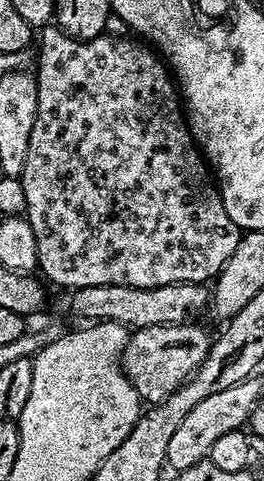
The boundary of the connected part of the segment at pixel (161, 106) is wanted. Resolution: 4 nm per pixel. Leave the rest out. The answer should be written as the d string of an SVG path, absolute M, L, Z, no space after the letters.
M55 24L44 27L39 34L41 55L37 58L37 70L35 69L37 111L35 124L31 128L31 140L27 144L27 164L23 168L20 180L26 197L23 214L29 219L35 232L35 244L39 248L37 265L40 273L46 279L49 277L55 285L74 290L91 285L129 285L131 288L151 289L159 285L175 285L180 282L208 283L216 279L223 264L227 264L243 232L231 220L231 216L227 216L227 208L223 208L218 183L190 131L170 67L148 45L132 37L109 37L102 36L82 42L79 38L67 36Z

